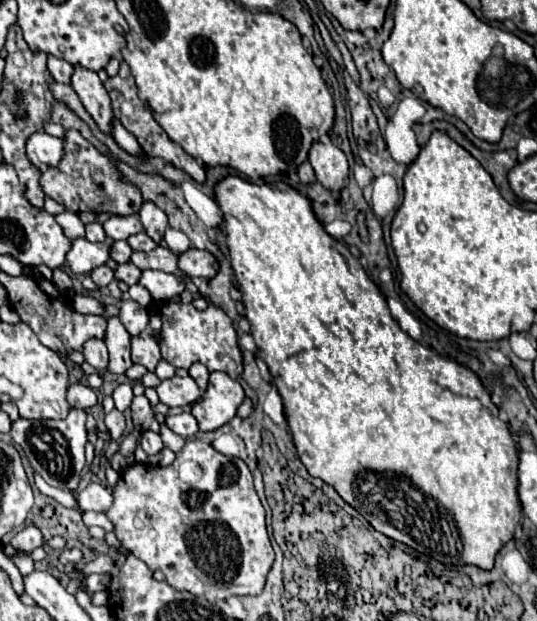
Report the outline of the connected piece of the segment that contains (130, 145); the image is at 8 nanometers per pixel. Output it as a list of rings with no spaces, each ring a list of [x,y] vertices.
[[[116,117],[112,119],[112,135],[114,135],[116,143],[118,143],[124,151],[128,151],[128,153],[132,153],[132,155],[138,155],[138,153],[140,153],[140,145],[138,145],[136,137],[134,137]]]

